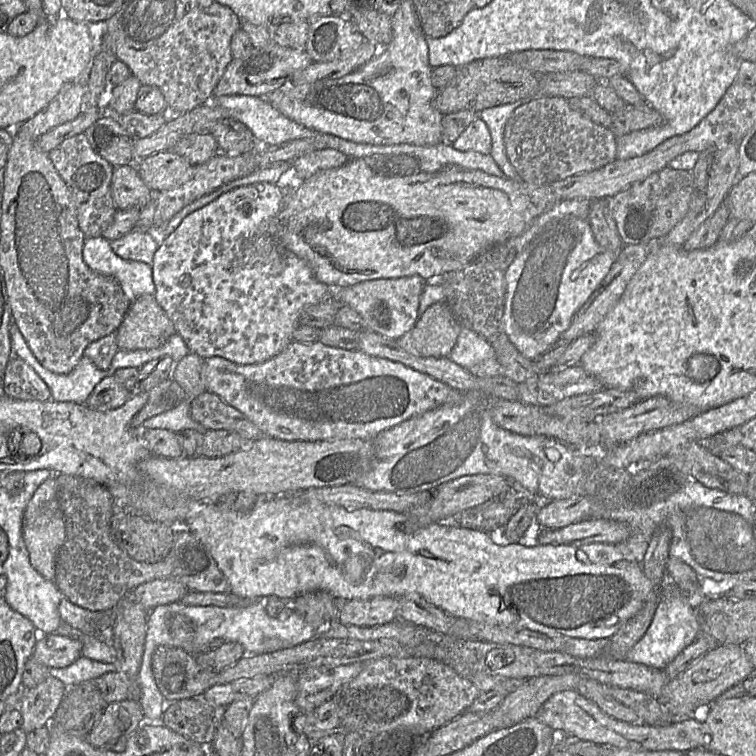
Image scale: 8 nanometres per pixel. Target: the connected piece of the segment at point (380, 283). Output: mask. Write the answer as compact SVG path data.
M419 276L377 279L337 288L338 301L354 309L364 321L364 330L398 340L410 331L419 318L419 301L426 280Z

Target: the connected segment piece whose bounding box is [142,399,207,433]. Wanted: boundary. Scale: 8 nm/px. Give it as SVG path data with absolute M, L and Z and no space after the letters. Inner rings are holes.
M186 399L172 409L146 419L142 426L146 429L158 428L175 433L188 429L207 431L191 417L190 404L191 399Z

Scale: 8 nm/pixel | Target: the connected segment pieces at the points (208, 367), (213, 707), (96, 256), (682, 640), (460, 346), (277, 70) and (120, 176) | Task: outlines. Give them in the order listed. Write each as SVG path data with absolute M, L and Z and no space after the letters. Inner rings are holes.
M291 342L279 354L269 360L258 364L236 364L223 357L204 358L201 368L201 379L206 391L218 395L228 405L243 413L252 423L254 423L265 437L272 437L286 441L334 441L342 439L373 440L382 432L425 412L434 410L446 402L454 402L459 398L460 392L450 386L437 381L436 379L417 371L403 363L378 358L365 354L354 349L345 350L316 343Z
M203 696L167 702L162 723L183 737L199 744L212 743L222 724L225 706L208 702Z
M85 238L82 257L91 270L116 279L130 302L144 294L155 294L152 266L116 255L106 238Z
M664 570L660 595L651 624L623 660L651 668L665 669L699 636L700 627L696 617L696 610L688 604L684 593L680 591L667 570Z
M462 328L449 357L458 366L470 369L495 357L495 352L482 337L470 329Z
M271 42L271 44L265 48L254 47L252 53L248 57L243 59L232 59L213 91L213 98L224 95L265 96L281 87L294 73L306 68L311 63L312 60L305 49L282 47L274 42Z
M135 164L114 167L112 199L117 209L143 209L152 199L153 191L142 180Z

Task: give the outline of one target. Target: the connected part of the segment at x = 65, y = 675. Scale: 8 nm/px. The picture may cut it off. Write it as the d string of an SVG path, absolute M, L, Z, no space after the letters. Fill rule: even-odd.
M82 656L67 667L50 668L50 675L65 684L65 693L69 690L68 687L88 680L94 681L109 672L118 672L115 663L104 663Z

